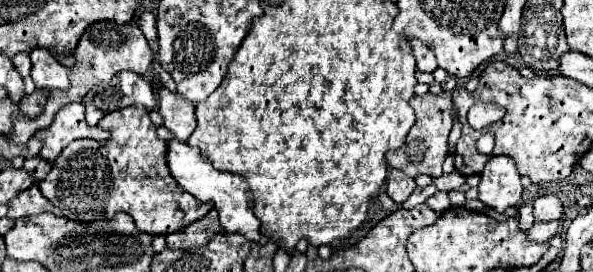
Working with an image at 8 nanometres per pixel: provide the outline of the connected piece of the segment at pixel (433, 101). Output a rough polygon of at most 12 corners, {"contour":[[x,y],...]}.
{"contour":[[451,94],[411,100],[415,126],[387,164],[441,176],[453,128]]}

